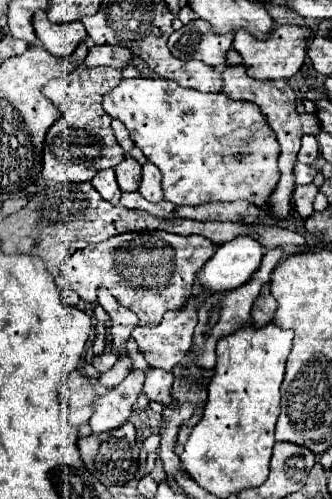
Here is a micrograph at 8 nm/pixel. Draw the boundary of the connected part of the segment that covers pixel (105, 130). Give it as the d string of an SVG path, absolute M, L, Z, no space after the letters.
M78 66L74 72L70 72L70 76L52 80L42 88L44 96L60 112L64 112L60 116L60 120L56 120L50 128L50 132L46 134L42 174L48 180L62 182L62 184L90 182L96 172L114 168L124 158L124 150L116 142L116 136L110 126L112 118L102 110L102 96L110 88L116 88L120 84L120 80L122 80L120 68Z

